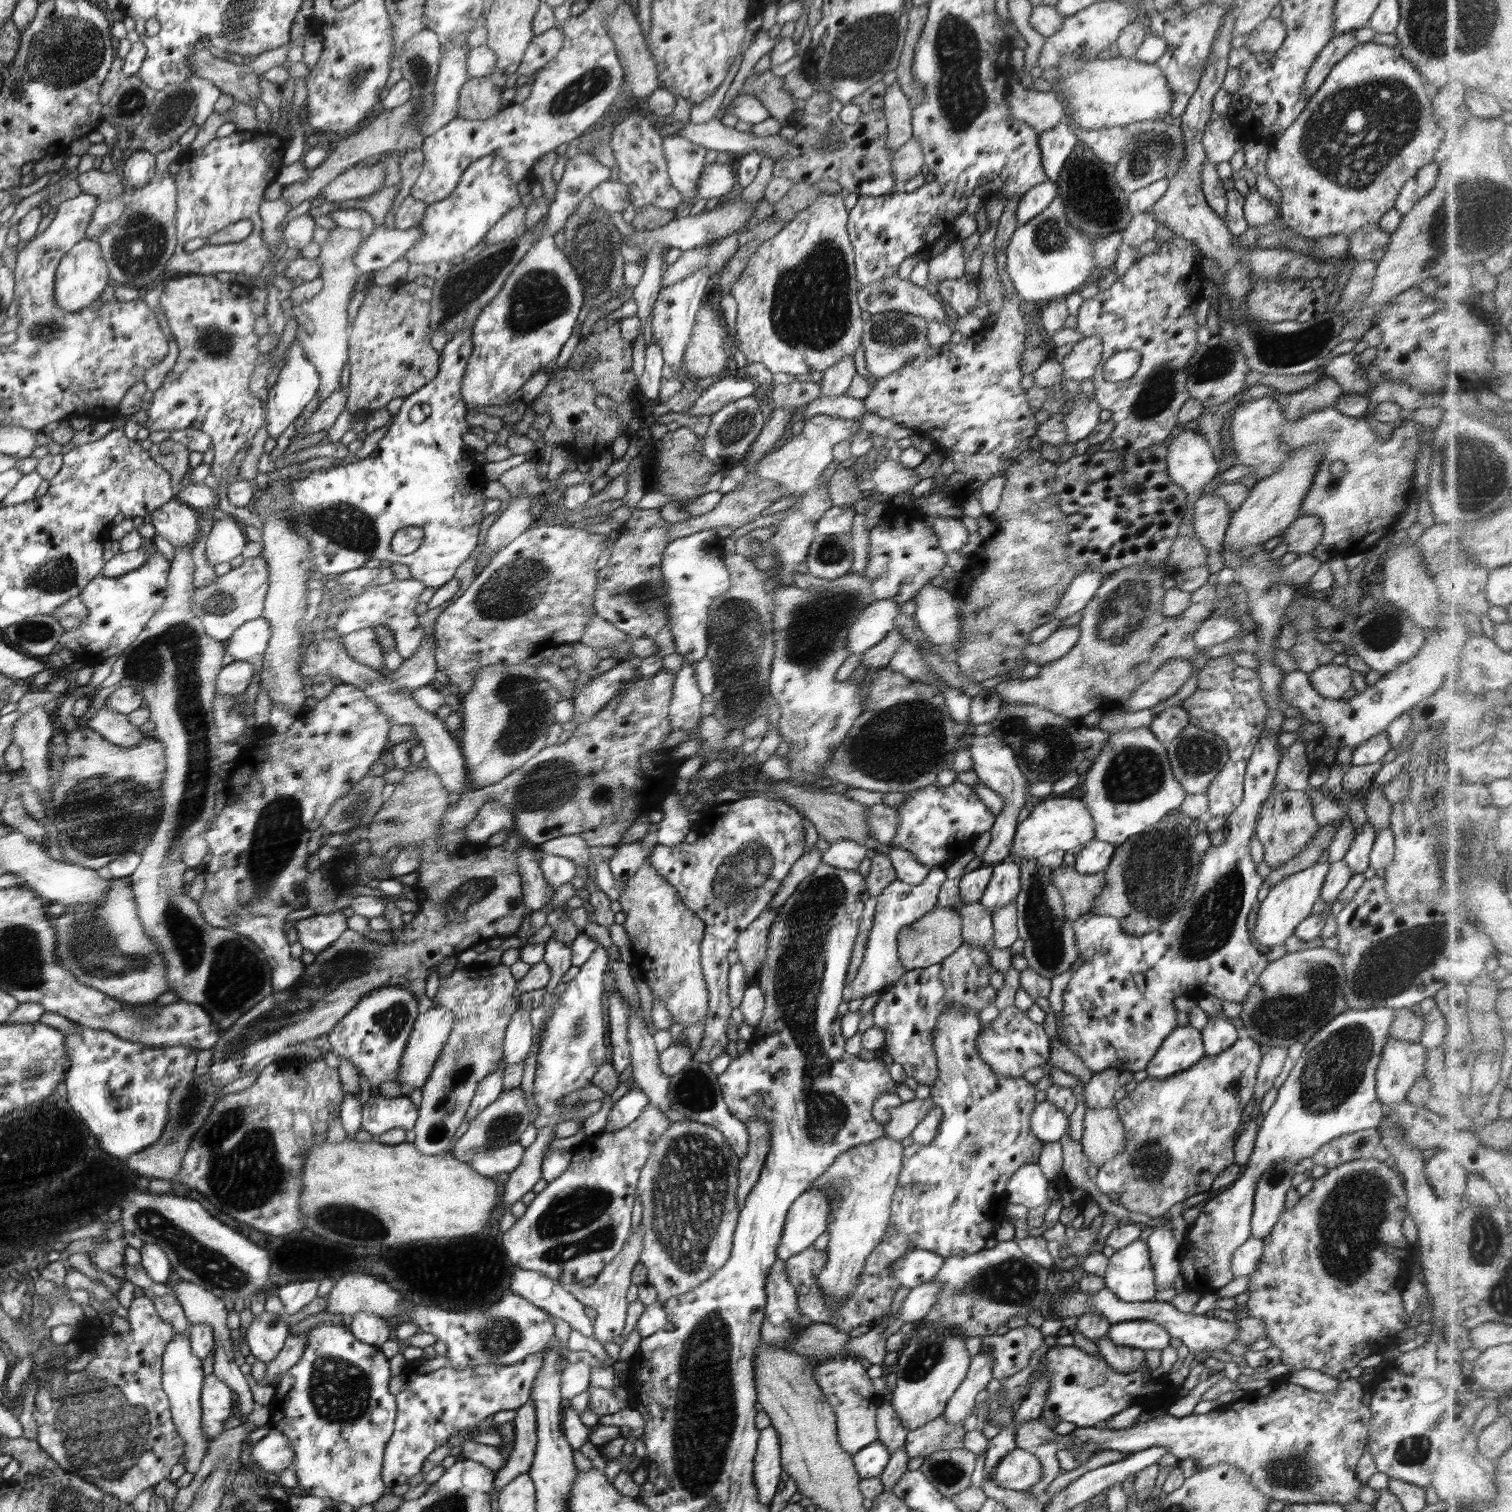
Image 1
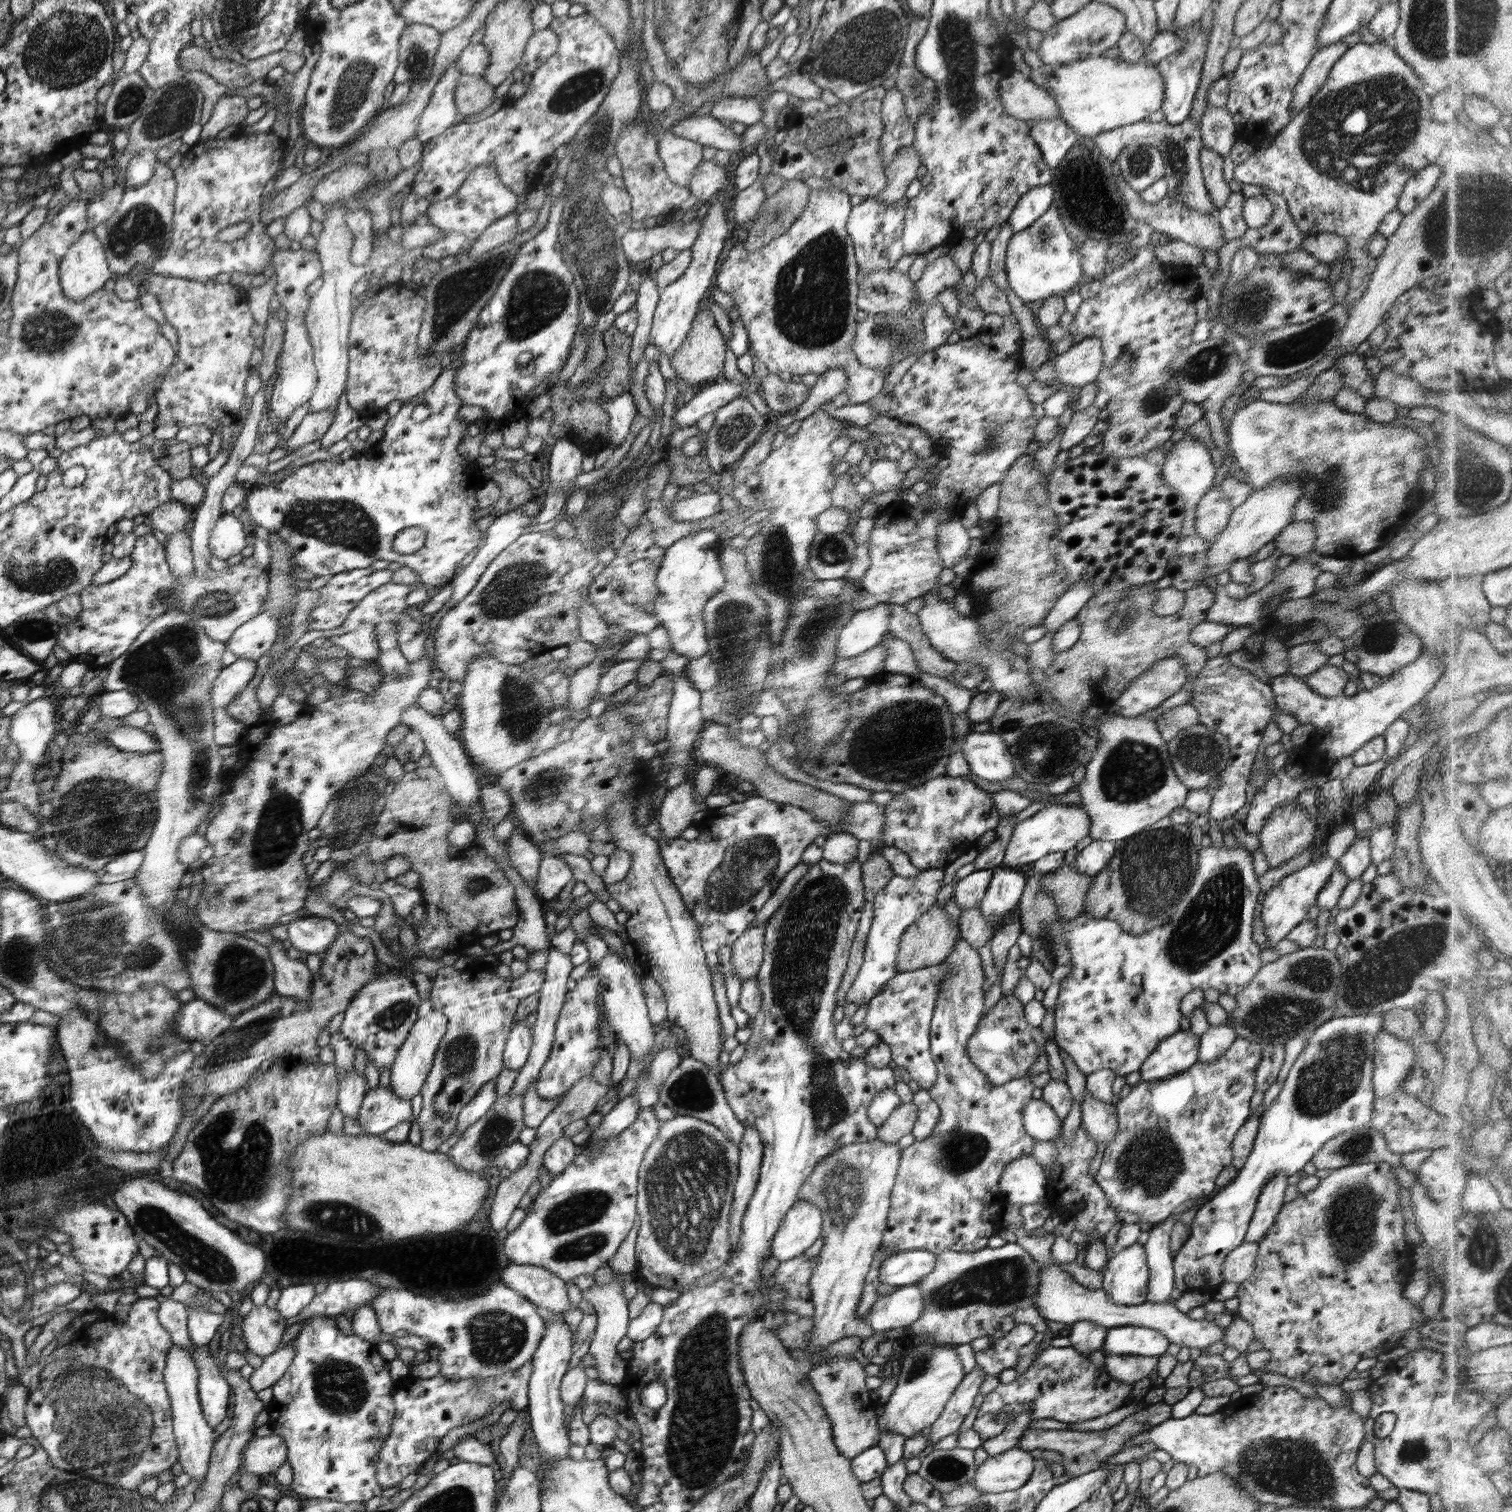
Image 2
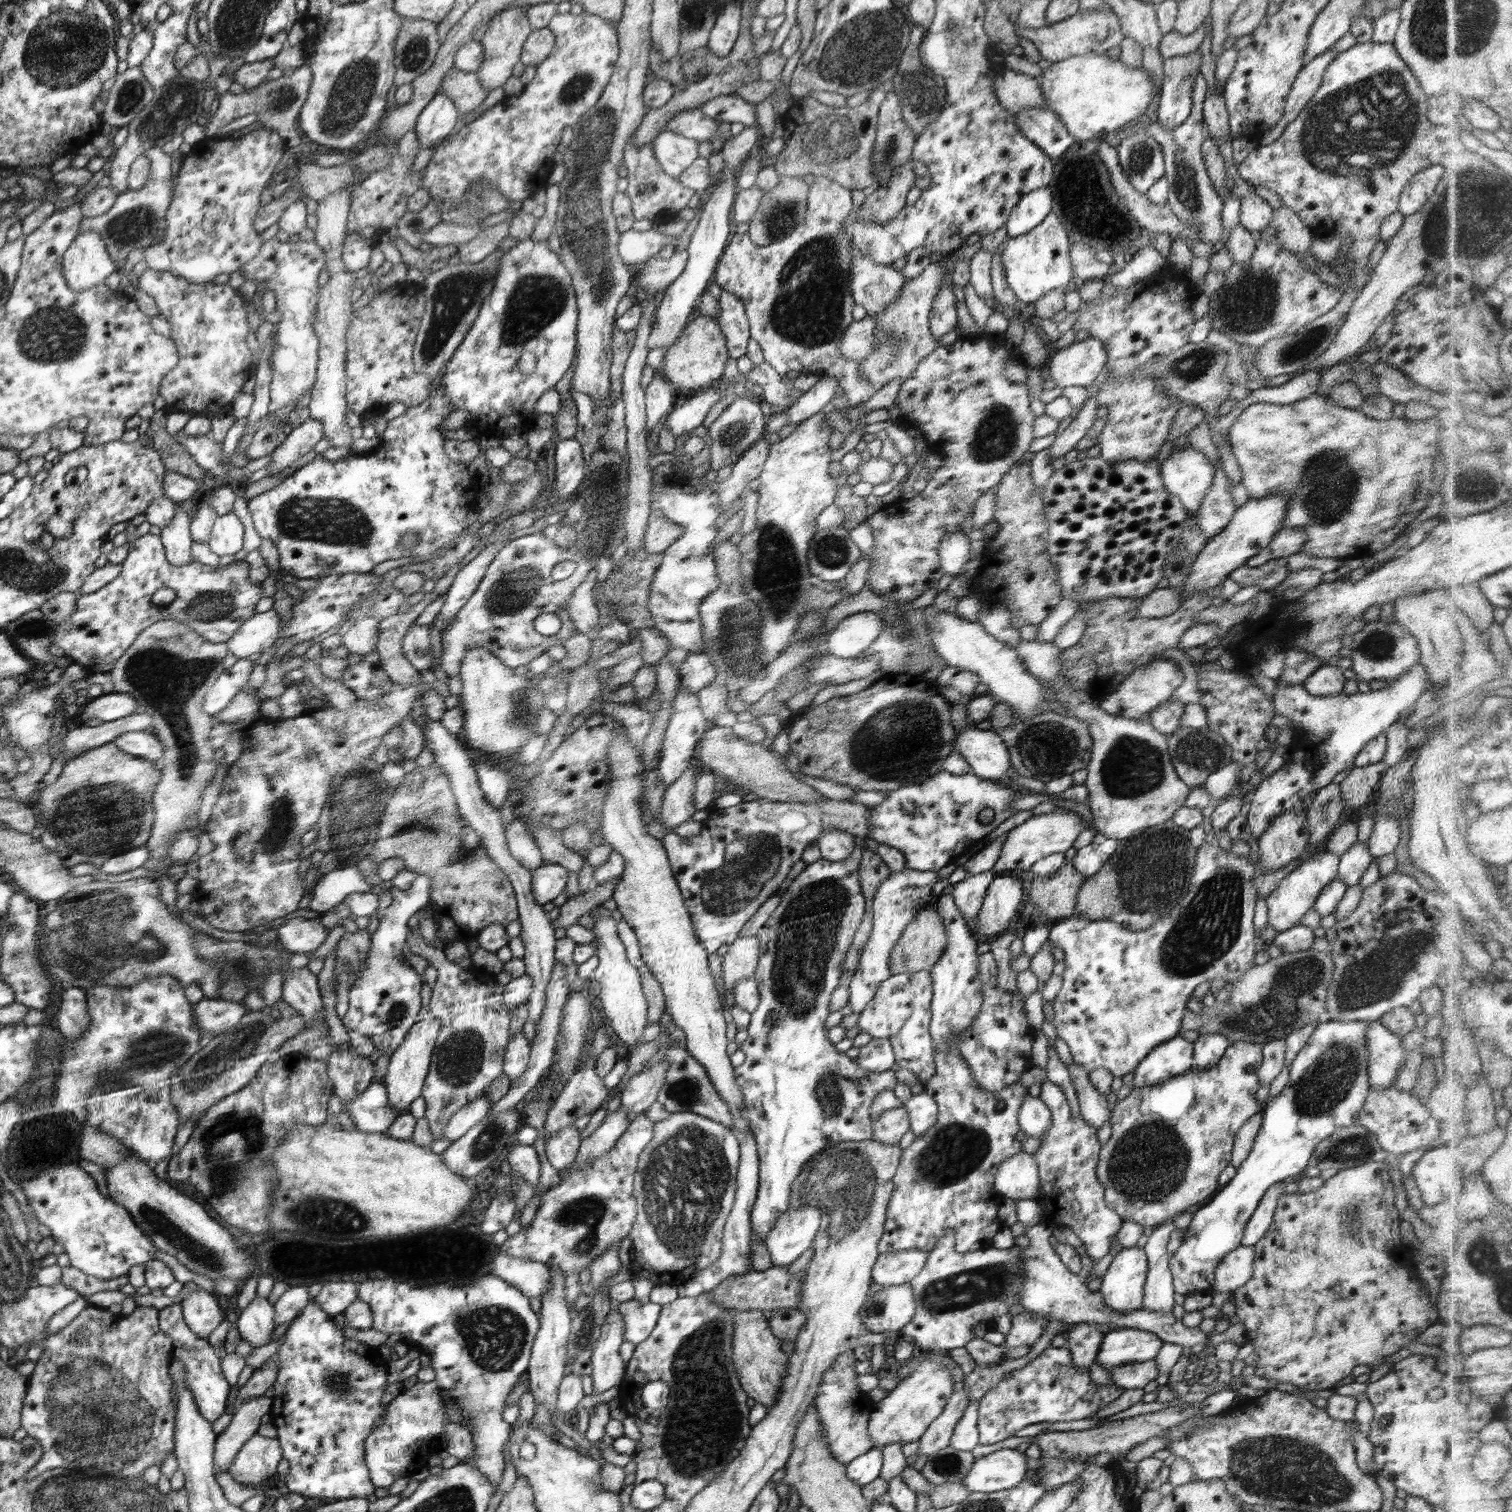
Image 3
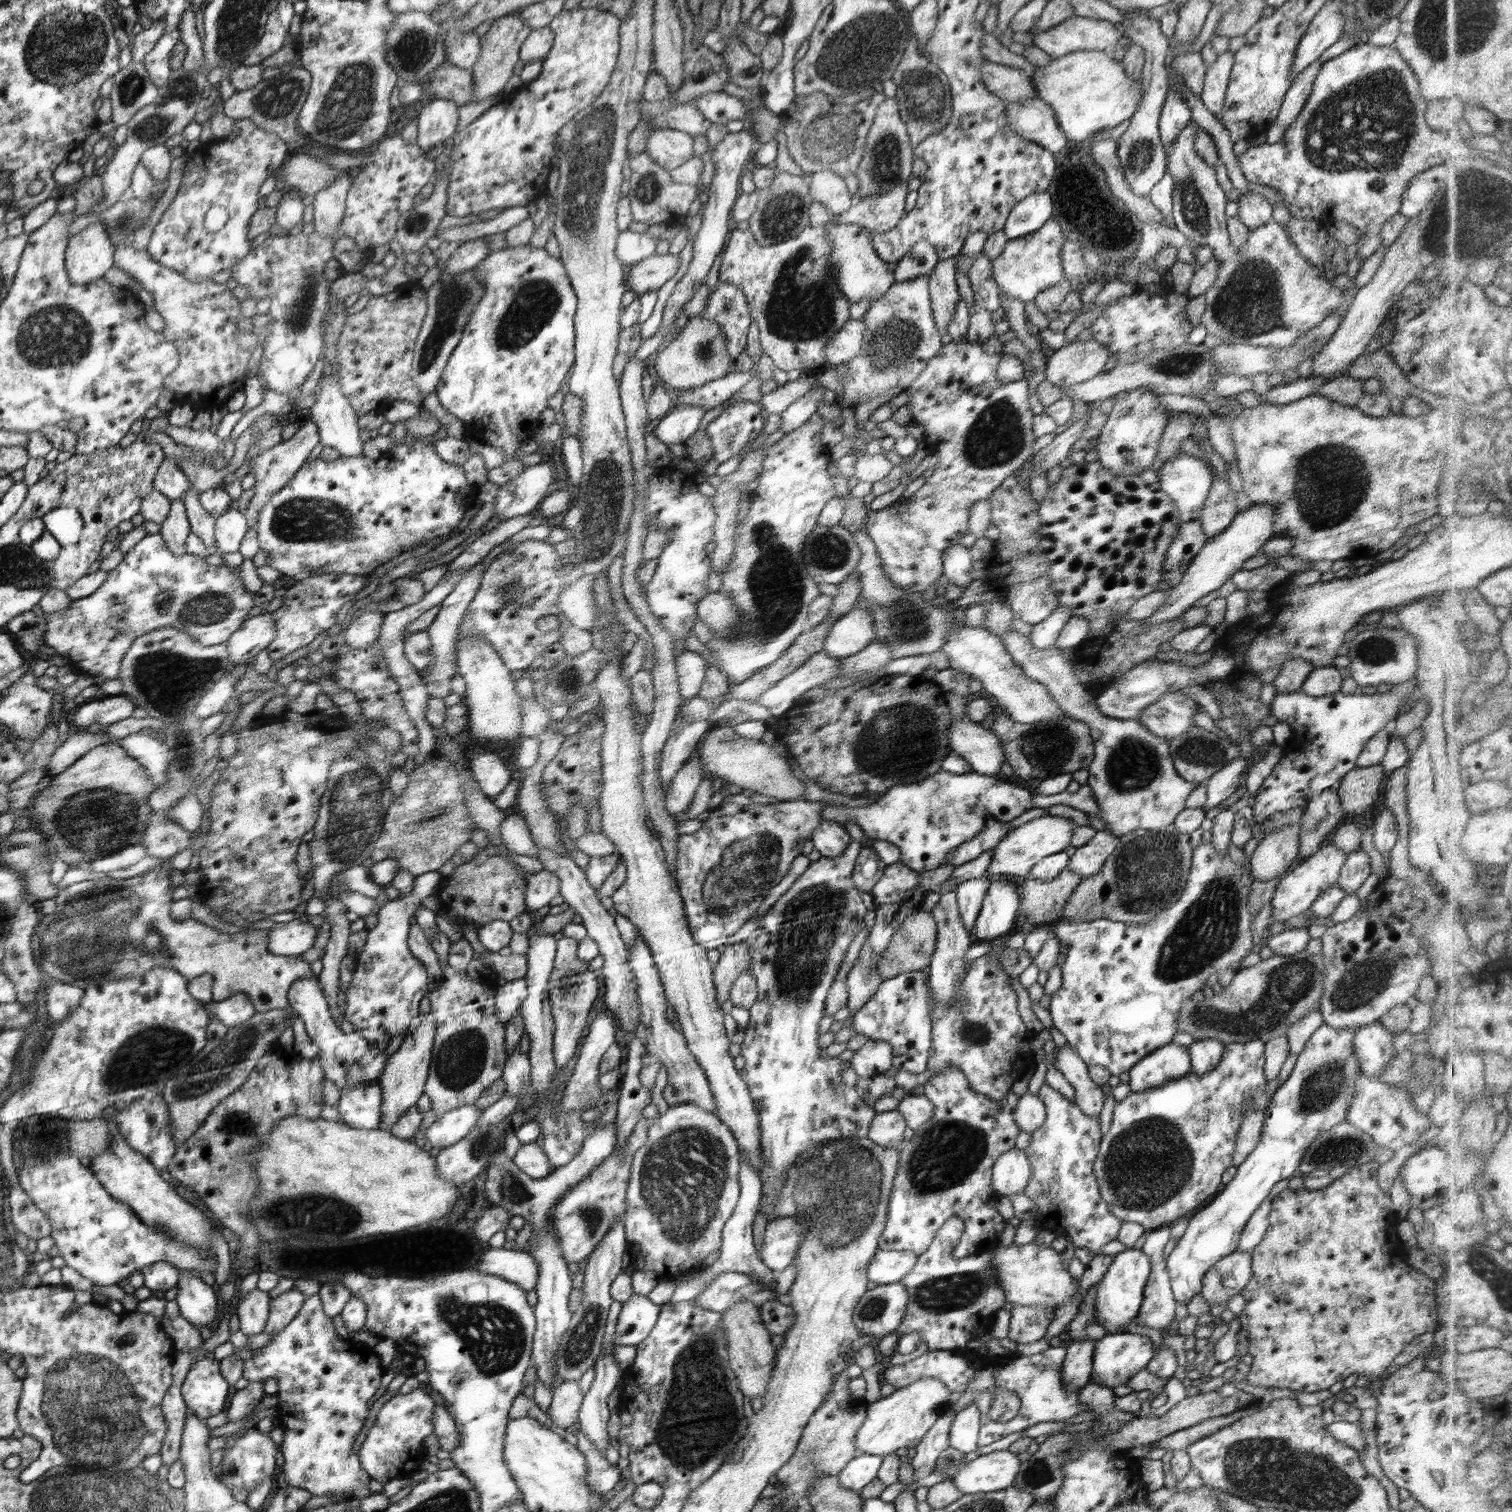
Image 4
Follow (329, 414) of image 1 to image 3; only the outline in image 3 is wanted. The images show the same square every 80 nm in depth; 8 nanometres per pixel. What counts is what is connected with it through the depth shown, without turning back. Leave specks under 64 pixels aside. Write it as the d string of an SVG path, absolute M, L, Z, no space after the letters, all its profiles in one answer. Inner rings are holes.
M309 417L298 427L293 428L282 444L277 446L277 448L270 454L272 455L272 461L270 461L269 465L266 467L270 466L271 471L266 477L279 475L281 472L284 472L286 468L290 468L298 458L313 450L315 444L320 442L324 436L324 425L323 422L320 422L320 419L316 420L315 418Z

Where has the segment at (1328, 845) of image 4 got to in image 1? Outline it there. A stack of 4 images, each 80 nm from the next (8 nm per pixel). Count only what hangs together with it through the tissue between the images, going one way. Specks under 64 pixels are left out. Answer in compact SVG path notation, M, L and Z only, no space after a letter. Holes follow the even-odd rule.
M1316 863L1310 868L1284 878L1278 884L1275 884L1269 891L1264 900L1261 901L1257 913L1256 927L1254 929L1254 938L1258 940L1262 950L1268 950L1272 946L1284 945L1284 942L1294 935L1297 926L1313 913L1313 906L1320 899L1321 888L1324 879L1328 874L1328 863Z

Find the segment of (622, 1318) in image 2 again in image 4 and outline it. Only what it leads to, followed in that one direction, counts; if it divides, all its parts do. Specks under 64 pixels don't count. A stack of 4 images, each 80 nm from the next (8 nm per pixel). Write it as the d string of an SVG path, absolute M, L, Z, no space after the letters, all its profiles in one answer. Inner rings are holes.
M613 1339L606 1347L606 1352L600 1352L593 1367L594 1378L589 1386L588 1392L584 1395L578 1422L581 1430L591 1440L591 1443L605 1456L608 1446L608 1431L606 1425L610 1416L606 1399L619 1385L623 1370L614 1357Z

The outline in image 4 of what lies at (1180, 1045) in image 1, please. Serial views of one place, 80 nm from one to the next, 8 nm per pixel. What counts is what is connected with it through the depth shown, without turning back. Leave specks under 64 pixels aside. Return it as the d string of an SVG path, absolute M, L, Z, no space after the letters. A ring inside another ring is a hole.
M1172 1042L1140 1060L1128 1073L1132 1092L1144 1092L1180 1080L1192 1072L1188 1048Z

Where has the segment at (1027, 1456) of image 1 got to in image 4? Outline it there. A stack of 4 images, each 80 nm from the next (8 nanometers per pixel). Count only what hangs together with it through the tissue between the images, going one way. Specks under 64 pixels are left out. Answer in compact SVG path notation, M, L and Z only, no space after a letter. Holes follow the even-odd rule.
M994 1451L960 1467L952 1480L963 1495L997 1492L1012 1487L1022 1463L1017 1454Z

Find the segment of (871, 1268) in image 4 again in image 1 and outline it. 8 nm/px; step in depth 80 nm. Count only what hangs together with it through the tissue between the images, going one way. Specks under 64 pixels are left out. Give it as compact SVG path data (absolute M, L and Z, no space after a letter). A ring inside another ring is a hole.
M915 1248L891 1264L891 1275L900 1281L901 1286L916 1288L933 1280L944 1259L929 1250Z

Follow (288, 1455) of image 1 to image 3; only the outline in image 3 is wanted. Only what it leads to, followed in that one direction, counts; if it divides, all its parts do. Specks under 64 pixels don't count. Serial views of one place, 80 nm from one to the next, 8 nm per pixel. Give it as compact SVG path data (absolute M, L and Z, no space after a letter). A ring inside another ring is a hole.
M256 1433L239 1448L228 1472L236 1482L248 1487L265 1486L276 1471L283 1452L277 1437L269 1438Z

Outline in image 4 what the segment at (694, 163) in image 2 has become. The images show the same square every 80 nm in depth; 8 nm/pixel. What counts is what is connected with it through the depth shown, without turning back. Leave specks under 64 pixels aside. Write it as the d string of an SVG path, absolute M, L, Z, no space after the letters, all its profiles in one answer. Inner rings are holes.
M655 129L646 140L646 152L667 171L675 170L694 156L694 140L673 129Z

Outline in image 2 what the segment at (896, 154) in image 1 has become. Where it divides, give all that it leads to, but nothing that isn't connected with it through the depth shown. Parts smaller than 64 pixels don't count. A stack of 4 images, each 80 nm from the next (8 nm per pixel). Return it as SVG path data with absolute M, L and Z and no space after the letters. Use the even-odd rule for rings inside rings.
M913 146L904 148L894 158L893 161L885 168L887 176L886 189L876 195L874 200L877 203L888 206L894 206L896 202L903 201L906 198L906 190L918 175L921 175L924 165L921 163L918 151Z

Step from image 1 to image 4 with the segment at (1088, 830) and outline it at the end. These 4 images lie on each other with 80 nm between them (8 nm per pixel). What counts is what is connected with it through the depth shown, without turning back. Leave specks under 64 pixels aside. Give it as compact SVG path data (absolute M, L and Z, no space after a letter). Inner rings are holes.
M1042 816L1031 822L1022 824L1019 828L1008 831L1003 839L993 848L990 866L984 877L990 880L1010 879L1014 876L1028 876L1032 867L1047 856L1058 854L1068 848L1074 831L1074 824L1068 818L1058 816Z

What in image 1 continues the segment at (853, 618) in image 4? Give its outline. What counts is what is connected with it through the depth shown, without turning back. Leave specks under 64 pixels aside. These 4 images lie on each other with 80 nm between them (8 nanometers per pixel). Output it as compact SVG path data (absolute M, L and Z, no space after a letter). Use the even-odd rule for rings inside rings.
M877 600L870 604L848 628L846 650L862 654L878 644L894 629L900 606L894 600Z

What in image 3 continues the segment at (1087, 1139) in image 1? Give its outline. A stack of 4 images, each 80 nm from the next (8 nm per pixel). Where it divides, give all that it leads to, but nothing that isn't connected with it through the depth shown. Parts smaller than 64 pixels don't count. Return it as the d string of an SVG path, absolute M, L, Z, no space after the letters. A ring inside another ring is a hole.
M1072 1062L1066 1065L1070 1072L1070 1080L1076 1089L1081 1117L1094 1128L1099 1129L1111 1120L1111 1110L1108 1108L1107 1098L1092 1085L1089 1072L1082 1066Z

